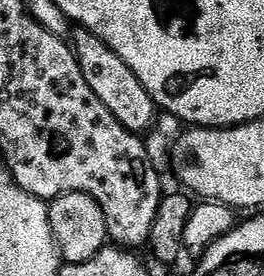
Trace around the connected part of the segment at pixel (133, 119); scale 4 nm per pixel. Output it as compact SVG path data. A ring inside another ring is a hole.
M76 26L70 32L69 46L75 52L77 65L81 65L81 73L89 89L97 93L105 109L109 109L109 113L113 113L113 117L117 117L117 121L121 121L121 125L134 135L142 136L150 131L157 118L155 98L147 92L145 85L141 85L141 81L137 81L137 73L133 73L133 69L129 69L129 65L125 65L125 61L121 61L121 57L101 41L101 37L89 33L84 27Z

